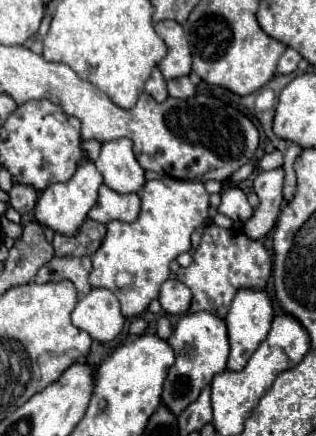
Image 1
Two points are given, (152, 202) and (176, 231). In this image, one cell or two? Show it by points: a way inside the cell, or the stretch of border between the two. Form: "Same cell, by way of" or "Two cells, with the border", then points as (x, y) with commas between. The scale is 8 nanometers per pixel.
Same cell, by way of (162, 217)

